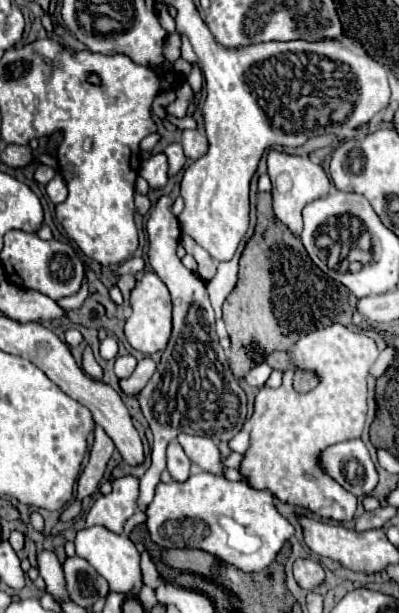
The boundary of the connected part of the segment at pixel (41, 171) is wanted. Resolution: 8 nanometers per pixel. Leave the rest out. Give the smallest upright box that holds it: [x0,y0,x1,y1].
[34,165,56,185]

